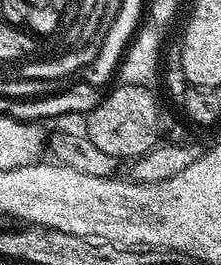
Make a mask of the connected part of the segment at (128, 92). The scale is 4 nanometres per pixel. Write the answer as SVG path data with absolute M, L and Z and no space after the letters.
M115 85L115 90L95 108L86 114L87 120L87 138L90 138L92 144L108 156L117 160L133 160L142 157L149 152L152 147L157 146L160 141L160 111L158 112L158 102L150 95L151 91L144 86L123 86Z

